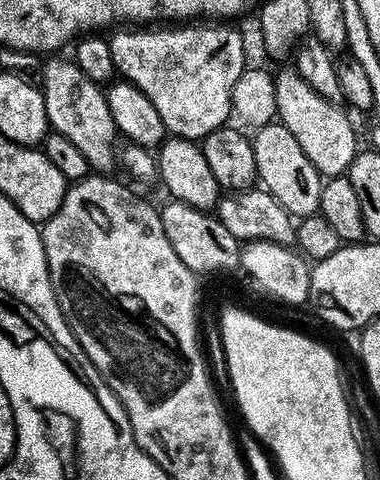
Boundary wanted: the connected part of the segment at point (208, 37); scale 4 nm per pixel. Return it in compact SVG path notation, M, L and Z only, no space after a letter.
M184 23L172 27L176 29L132 27L129 33L110 37L108 46L117 74L154 103L171 136L200 143L214 130L229 124L233 116L232 92L246 62L244 41L239 31L228 25L231 24Z

